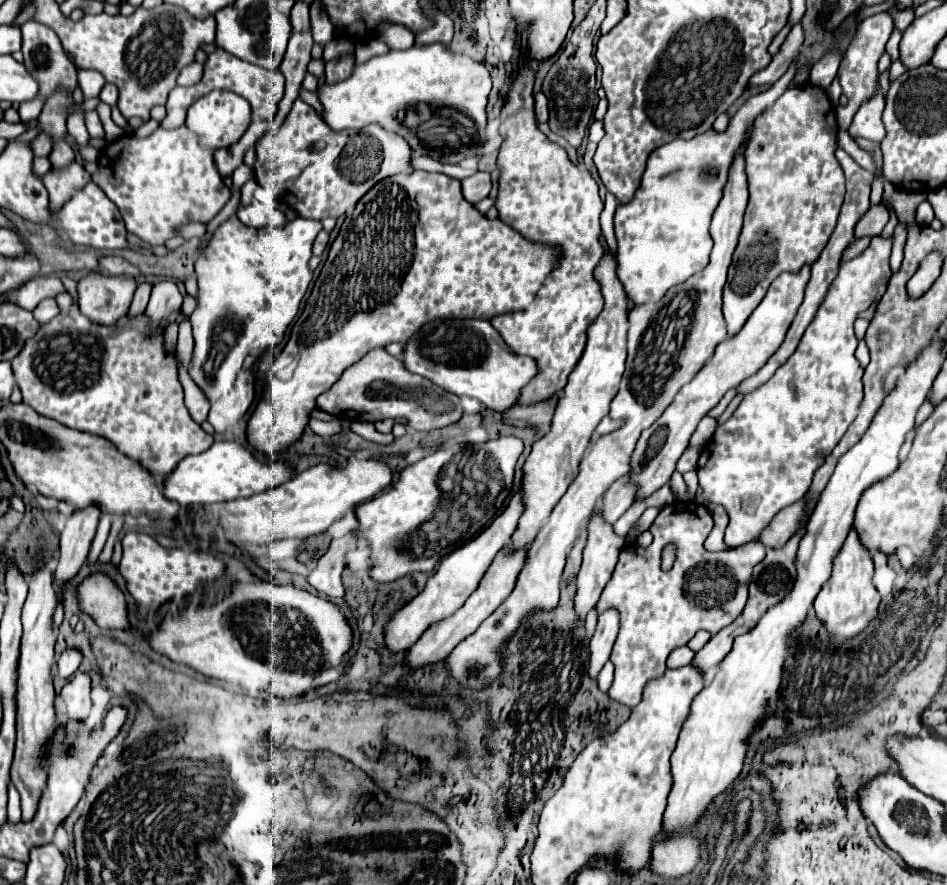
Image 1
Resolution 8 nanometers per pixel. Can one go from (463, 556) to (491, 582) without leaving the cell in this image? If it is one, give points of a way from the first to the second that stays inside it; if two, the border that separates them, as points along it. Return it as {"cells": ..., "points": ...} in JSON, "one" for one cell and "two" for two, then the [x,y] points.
{"cells":"two","points":[[468,598],[469,594],[472,594],[473,590],[477,589],[481,578],[485,575],[485,570],[489,569],[493,558],[496,558],[499,552]]}

